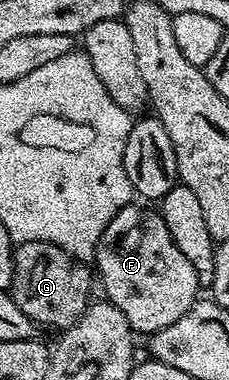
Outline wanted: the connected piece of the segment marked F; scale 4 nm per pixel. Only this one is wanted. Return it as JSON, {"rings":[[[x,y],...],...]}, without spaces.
{"rings":[[[137,203],[126,205],[115,217],[112,223],[104,231],[102,238],[98,240],[96,250],[96,273],[102,276],[102,285],[106,288],[105,300],[115,305],[124,313],[133,332],[140,335],[149,335],[160,331],[164,327],[169,327],[171,323],[176,323],[184,311],[188,311],[194,302],[199,300],[200,286],[196,271],[192,271],[192,263],[176,247],[168,227],[164,223],[161,212],[150,209],[141,209]]]}

